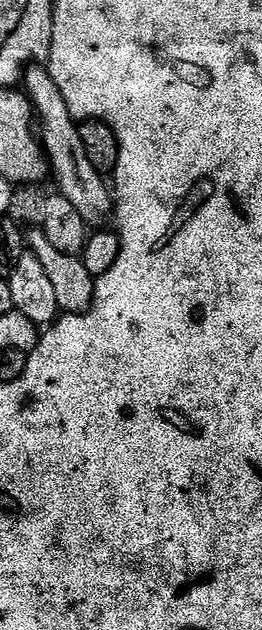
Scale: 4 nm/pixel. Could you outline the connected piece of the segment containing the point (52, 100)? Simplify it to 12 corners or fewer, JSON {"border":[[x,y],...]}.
{"border":[[47,67],[22,88],[44,127],[42,147],[59,195],[100,226],[114,212],[105,177],[76,145],[62,90]]}

